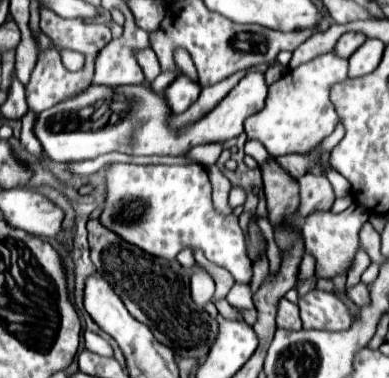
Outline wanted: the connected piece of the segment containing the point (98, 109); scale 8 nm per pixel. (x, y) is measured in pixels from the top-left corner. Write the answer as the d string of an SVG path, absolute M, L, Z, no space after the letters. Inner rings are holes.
M251 73L241 79L225 99L221 99L203 119L181 127L179 131L167 127L167 119L173 111L167 107L163 95L155 93L151 87L125 85L125 87L103 87L89 85L81 93L53 105L51 109L37 115L35 135L43 145L45 155L51 161L87 161L99 155L117 151L125 155L185 155L191 147L203 143L225 143L243 133L243 121L247 115L263 109L267 97L267 85L261 73ZM85 107L95 107L93 115L87 115L87 125L79 111Z

